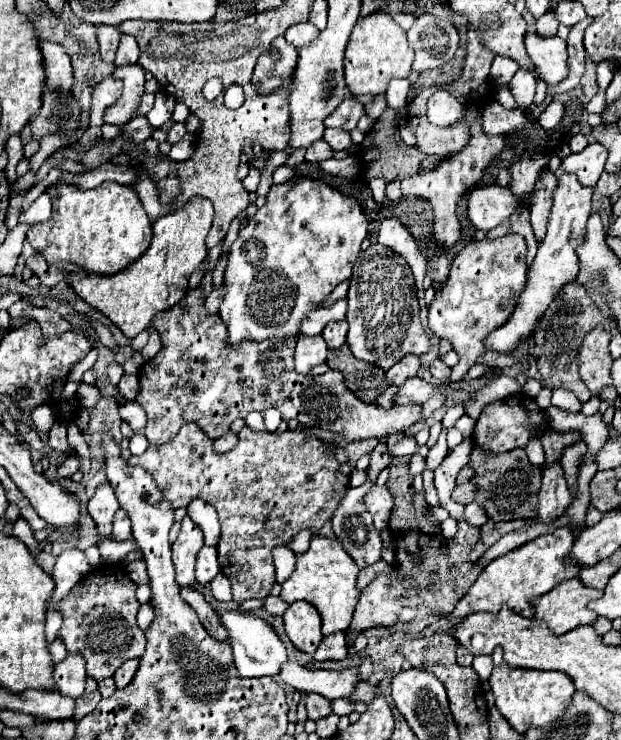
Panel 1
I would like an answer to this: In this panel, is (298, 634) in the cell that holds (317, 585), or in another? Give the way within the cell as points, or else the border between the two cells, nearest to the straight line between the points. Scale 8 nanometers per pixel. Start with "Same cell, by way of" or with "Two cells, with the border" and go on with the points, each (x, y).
Two cells, with the border (289, 604), (304, 600), (317, 608), (317, 612), (319, 612), (322, 620), (322, 633), (324, 637)

